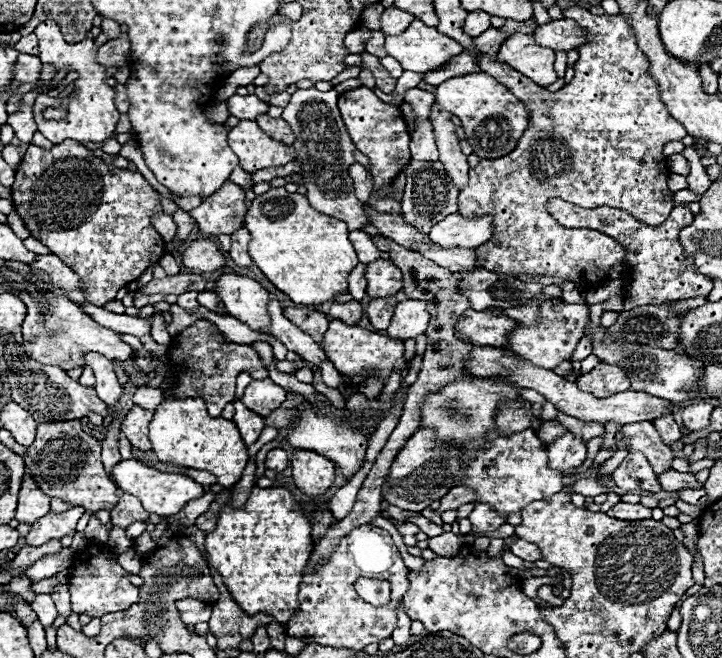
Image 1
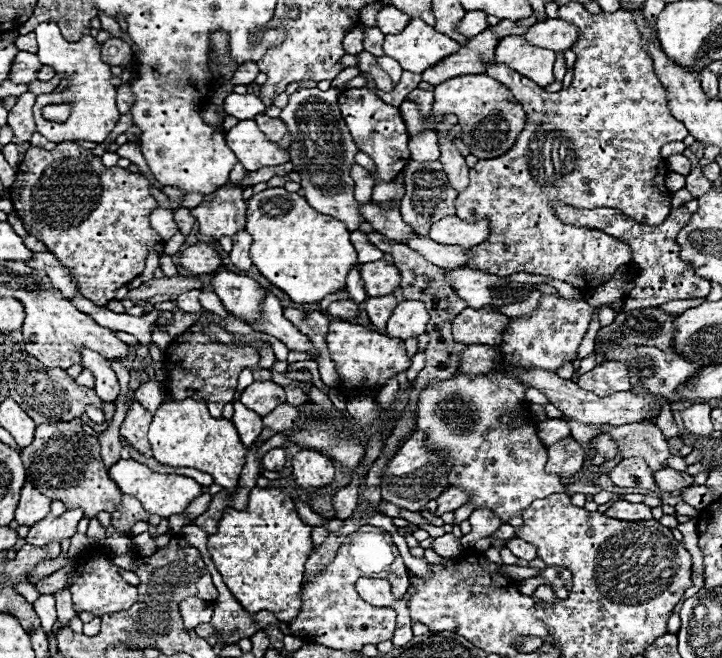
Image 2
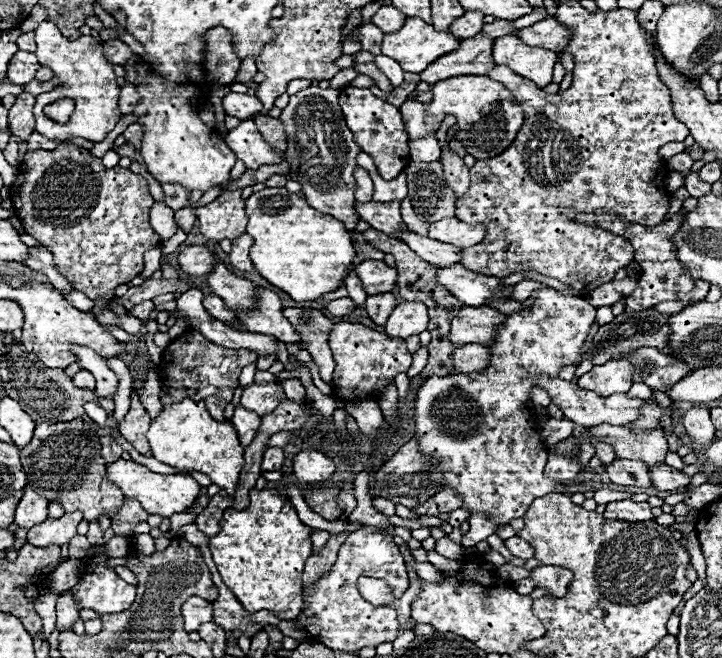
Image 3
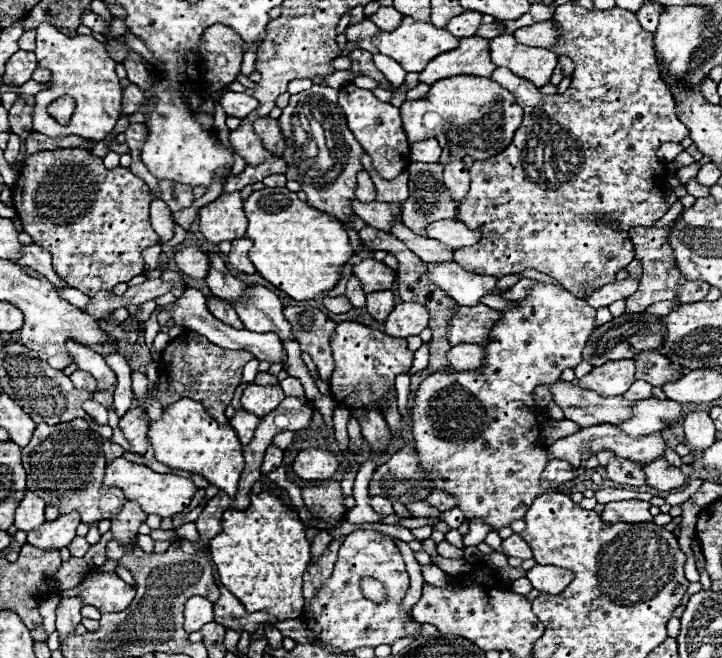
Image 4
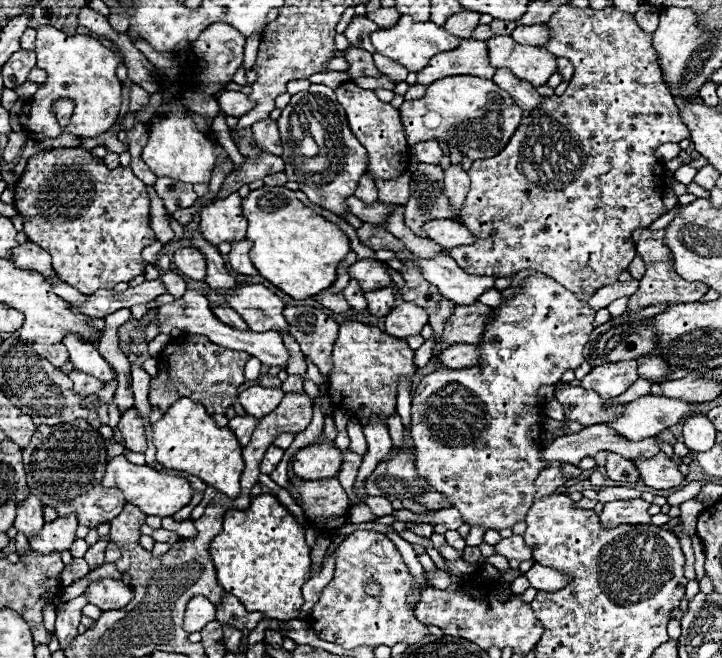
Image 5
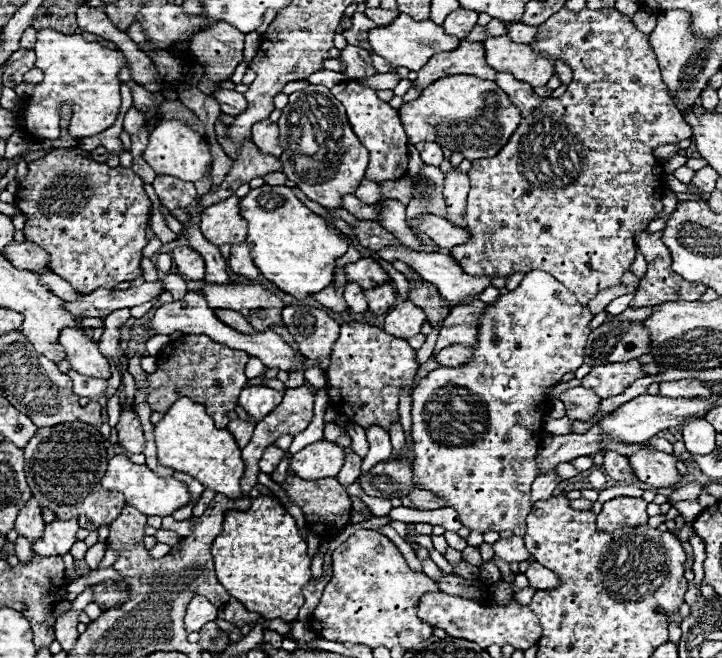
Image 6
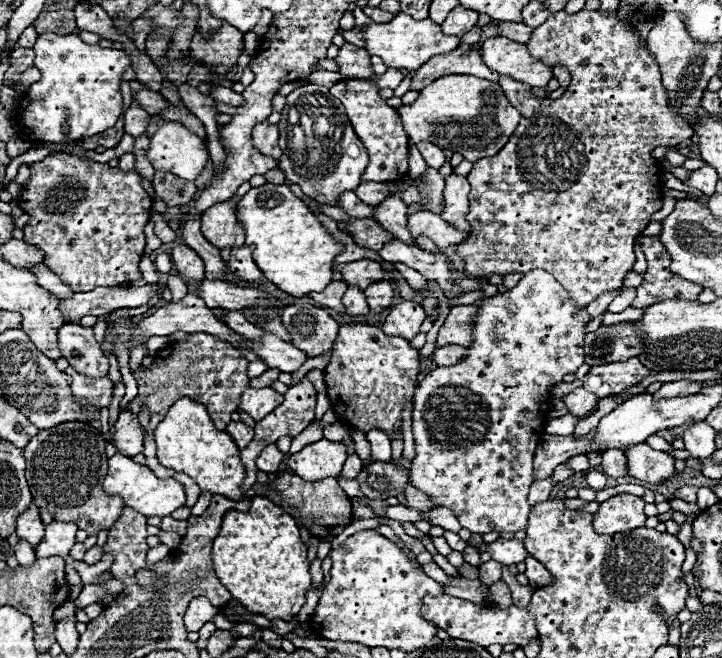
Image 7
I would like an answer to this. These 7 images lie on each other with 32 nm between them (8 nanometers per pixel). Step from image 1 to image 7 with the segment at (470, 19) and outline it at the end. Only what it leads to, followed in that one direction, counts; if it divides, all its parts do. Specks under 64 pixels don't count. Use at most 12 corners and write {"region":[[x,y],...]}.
{"region":[[456,6],[442,22],[442,32],[462,36],[478,22],[478,14]]}

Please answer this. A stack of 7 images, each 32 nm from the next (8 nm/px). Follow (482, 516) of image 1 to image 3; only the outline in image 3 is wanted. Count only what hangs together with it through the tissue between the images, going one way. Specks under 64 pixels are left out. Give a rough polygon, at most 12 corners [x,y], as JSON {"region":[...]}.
{"region":[[482,514],[468,518],[470,532],[462,546],[476,546],[496,532],[496,524]]}

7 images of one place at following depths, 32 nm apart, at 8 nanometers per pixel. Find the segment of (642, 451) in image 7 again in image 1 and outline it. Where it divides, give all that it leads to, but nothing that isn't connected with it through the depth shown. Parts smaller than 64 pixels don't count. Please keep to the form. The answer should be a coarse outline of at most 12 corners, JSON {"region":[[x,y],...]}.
{"region":[[676,470],[656,474],[662,490],[700,488],[694,474]]}

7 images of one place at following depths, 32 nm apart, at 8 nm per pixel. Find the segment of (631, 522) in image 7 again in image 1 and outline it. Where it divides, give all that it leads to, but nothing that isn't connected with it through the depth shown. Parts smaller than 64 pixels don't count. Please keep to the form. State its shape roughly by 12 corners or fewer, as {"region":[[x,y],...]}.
{"region":[[618,502],[606,514],[618,520],[648,520],[650,508]]}

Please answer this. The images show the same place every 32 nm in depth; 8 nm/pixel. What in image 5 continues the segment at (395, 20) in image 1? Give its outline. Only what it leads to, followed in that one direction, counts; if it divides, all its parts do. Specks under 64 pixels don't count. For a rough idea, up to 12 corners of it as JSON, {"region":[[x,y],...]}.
{"region":[[378,8],[366,14],[380,28],[396,24],[396,8]]}

